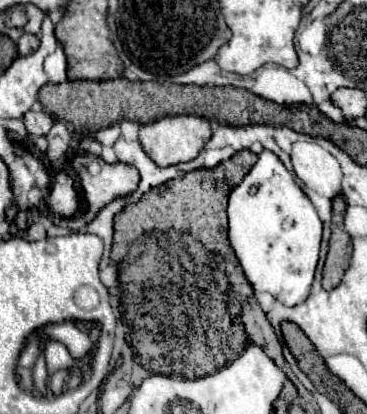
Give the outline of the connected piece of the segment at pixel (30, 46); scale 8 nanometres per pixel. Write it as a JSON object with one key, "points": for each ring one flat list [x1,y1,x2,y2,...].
{"points":[[23,34,17,42,17,48,19,48,19,56,27,56,39,48,39,38,35,34]]}

